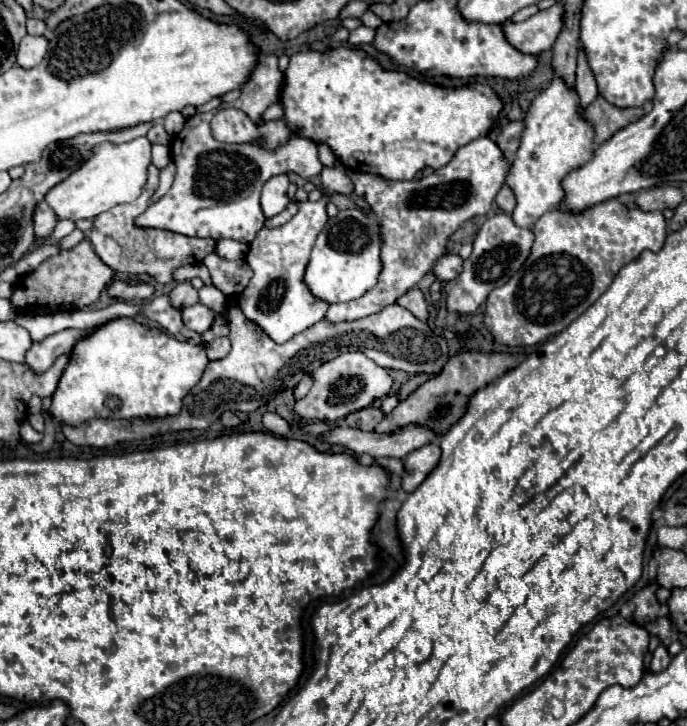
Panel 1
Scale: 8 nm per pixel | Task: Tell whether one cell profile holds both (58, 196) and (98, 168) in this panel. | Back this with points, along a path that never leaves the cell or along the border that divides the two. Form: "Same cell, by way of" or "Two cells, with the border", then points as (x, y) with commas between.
Same cell, by way of (75, 193)

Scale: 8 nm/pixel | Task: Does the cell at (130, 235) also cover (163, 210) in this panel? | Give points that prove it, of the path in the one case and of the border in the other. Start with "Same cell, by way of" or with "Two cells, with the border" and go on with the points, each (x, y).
Two cells, with the border (150, 203), (146, 211), (135, 219), (135, 225), (140, 228), (152, 228)

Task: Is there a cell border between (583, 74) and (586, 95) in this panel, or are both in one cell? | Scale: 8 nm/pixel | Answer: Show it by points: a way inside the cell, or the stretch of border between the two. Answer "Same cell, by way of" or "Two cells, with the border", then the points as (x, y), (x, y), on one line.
Same cell, by way of (582, 85)

